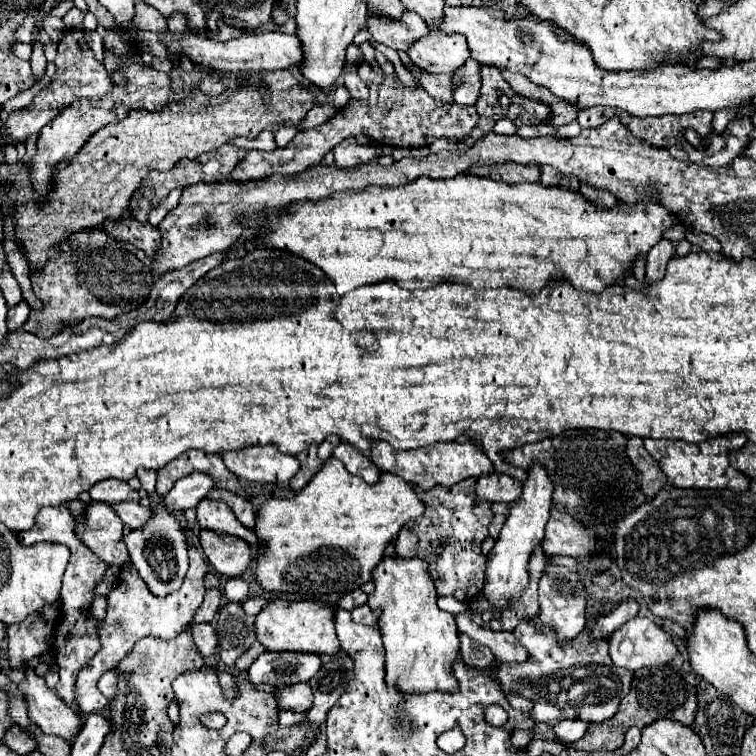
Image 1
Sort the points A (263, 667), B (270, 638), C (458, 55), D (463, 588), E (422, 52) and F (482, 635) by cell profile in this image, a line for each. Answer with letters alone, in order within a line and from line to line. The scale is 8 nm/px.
A
B
C E
D
F

